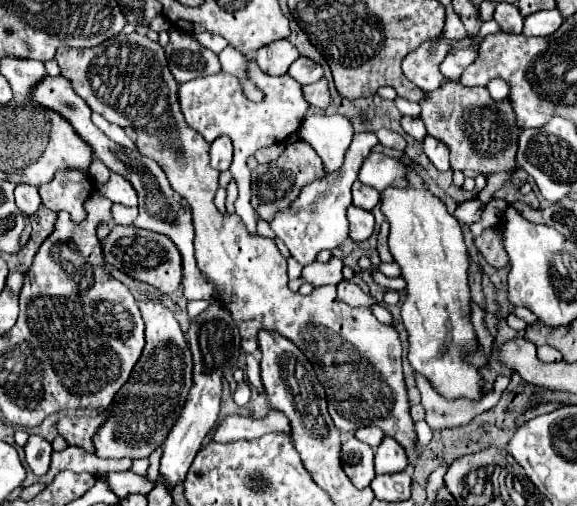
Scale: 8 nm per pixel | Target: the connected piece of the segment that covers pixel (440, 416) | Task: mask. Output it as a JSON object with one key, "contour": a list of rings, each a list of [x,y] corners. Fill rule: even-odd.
{"contour":[[[415,374],[417,380],[417,388],[421,392],[421,404],[425,408],[425,422],[429,424],[431,430],[443,430],[443,428],[457,428],[467,424],[469,420],[473,420],[477,414],[489,410],[495,406],[495,402],[499,400],[501,392],[509,386],[510,377],[499,376],[493,390],[485,392],[483,400],[479,402],[469,402],[469,400],[445,400],[443,396],[439,396],[431,384],[427,384],[427,380],[423,380],[421,376]]]}

